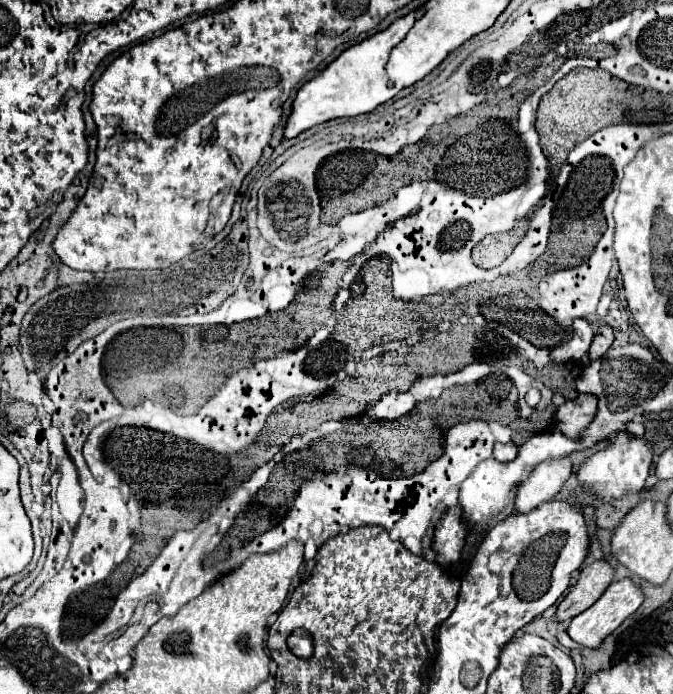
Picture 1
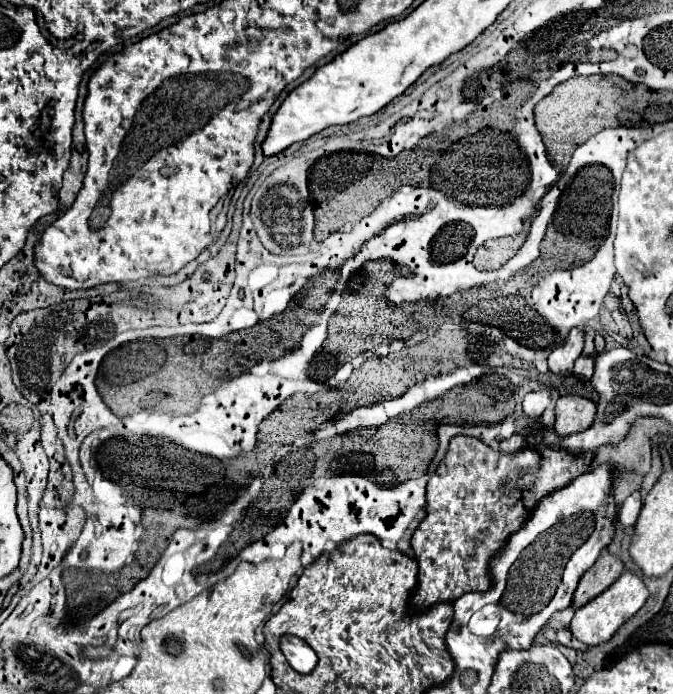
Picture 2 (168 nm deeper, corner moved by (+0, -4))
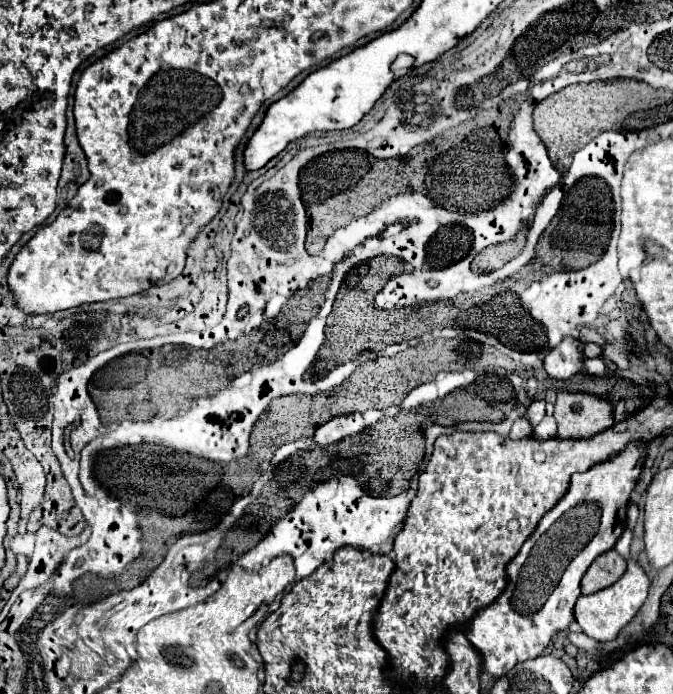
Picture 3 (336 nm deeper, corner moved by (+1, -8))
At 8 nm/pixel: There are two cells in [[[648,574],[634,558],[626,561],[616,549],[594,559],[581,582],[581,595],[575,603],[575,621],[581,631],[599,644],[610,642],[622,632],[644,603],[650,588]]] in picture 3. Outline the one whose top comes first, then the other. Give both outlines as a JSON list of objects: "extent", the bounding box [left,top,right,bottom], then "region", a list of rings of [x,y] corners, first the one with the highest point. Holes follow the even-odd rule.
[{"extent":[581,549,627,595],"region":[[[610,549],[594,559],[581,582],[581,594],[591,595],[616,583],[627,569],[627,561]]]},{"extent":[574,558,650,644],"region":[[[634,558],[627,561],[627,569],[624,575],[604,590],[600,590],[591,595],[581,594],[575,603],[574,616],[575,621],[581,631],[588,637],[595,639],[599,644],[610,642],[622,632],[644,603],[648,596],[650,588],[648,574]]]}]

